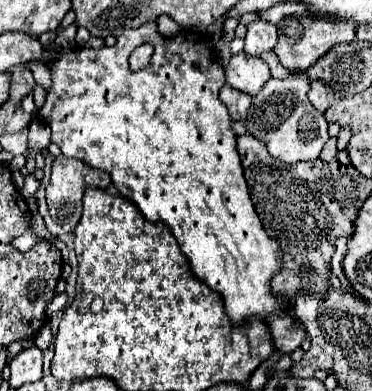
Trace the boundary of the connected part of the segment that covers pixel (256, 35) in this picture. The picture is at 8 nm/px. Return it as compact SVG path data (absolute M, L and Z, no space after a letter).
M257 20L247 24L247 34L245 34L245 52L249 56L259 56L261 52L269 52L275 46L277 38L277 28L269 22Z

